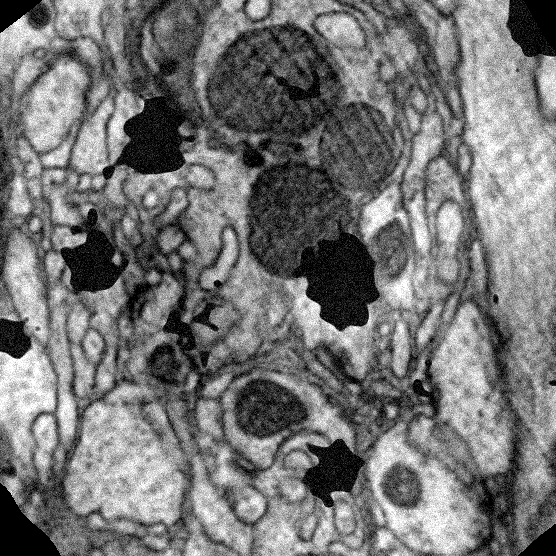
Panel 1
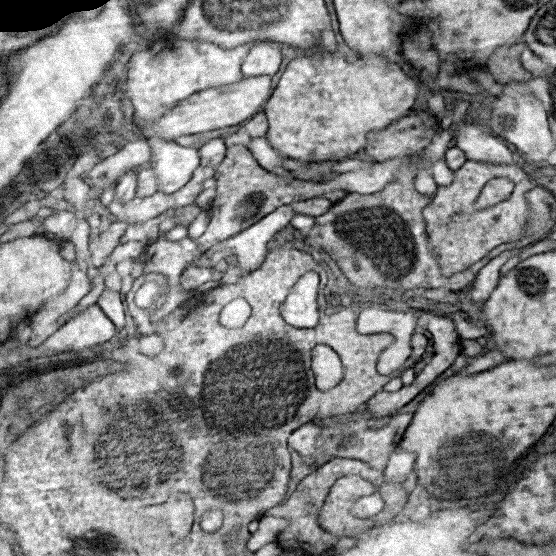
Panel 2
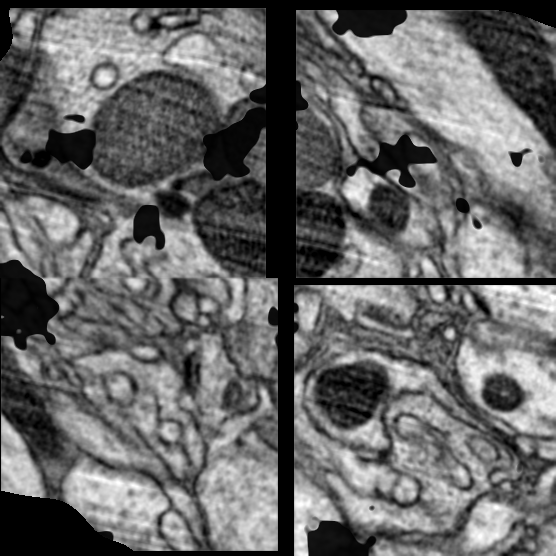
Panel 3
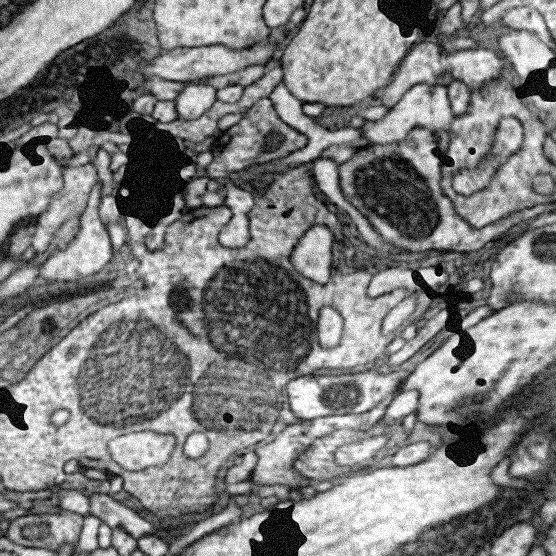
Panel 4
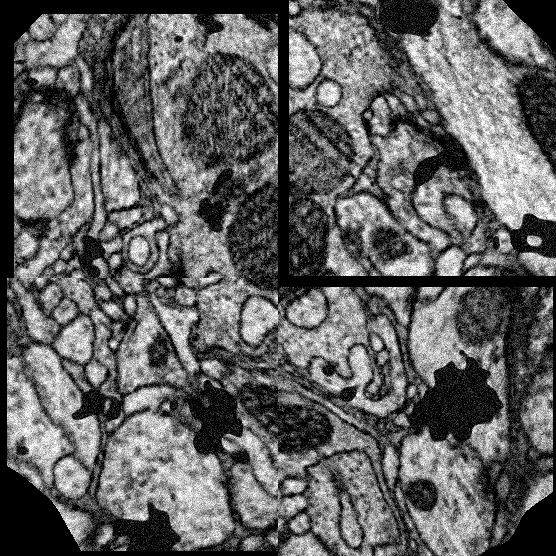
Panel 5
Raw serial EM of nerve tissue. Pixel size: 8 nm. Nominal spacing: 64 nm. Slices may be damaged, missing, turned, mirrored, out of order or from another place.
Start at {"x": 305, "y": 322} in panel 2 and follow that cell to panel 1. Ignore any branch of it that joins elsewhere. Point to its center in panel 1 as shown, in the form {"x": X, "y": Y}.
{"x": 275, "y": 309}

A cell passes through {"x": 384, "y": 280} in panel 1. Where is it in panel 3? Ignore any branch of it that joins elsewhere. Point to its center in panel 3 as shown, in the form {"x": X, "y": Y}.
{"x": 370, "y": 194}

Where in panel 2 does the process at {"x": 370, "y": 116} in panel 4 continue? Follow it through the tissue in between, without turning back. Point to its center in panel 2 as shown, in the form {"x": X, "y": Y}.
{"x": 347, "y": 163}

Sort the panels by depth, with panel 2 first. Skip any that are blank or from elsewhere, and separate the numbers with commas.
2, 5, 4, 3, 1

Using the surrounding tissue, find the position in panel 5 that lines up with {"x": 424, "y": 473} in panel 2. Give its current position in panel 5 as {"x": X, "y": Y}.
{"x": 478, "y": 268}

